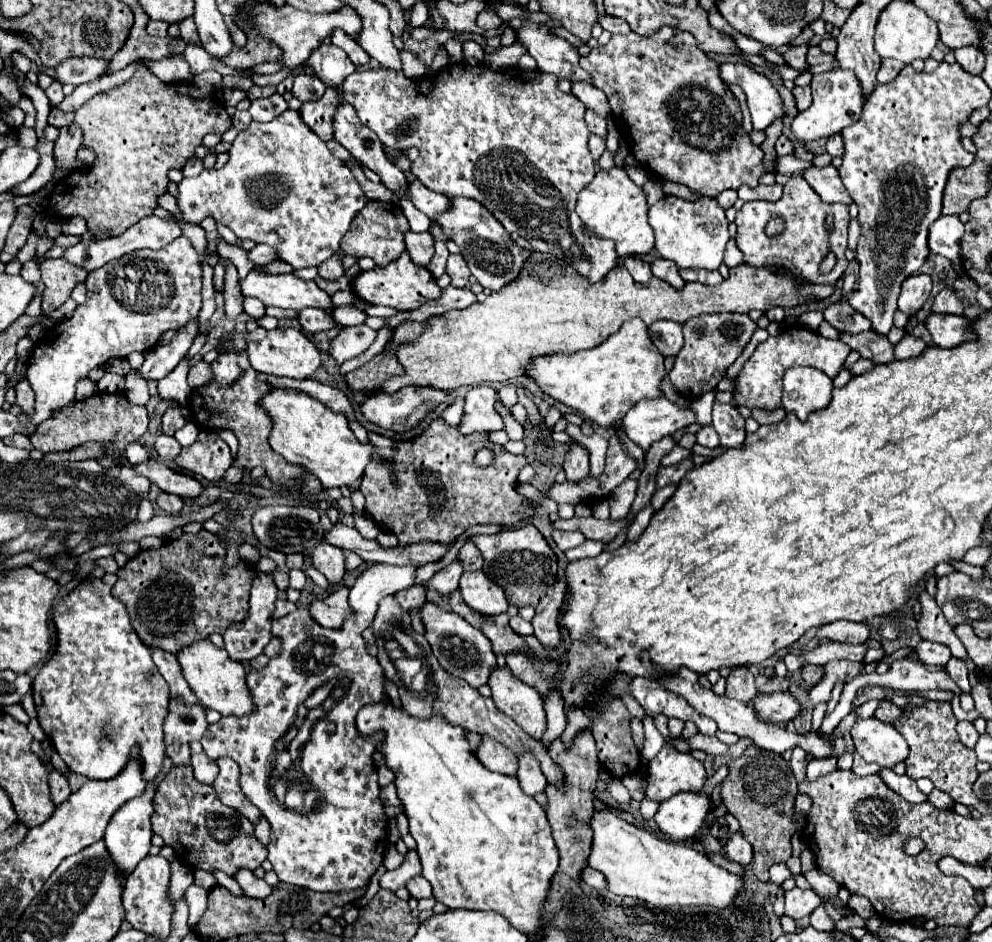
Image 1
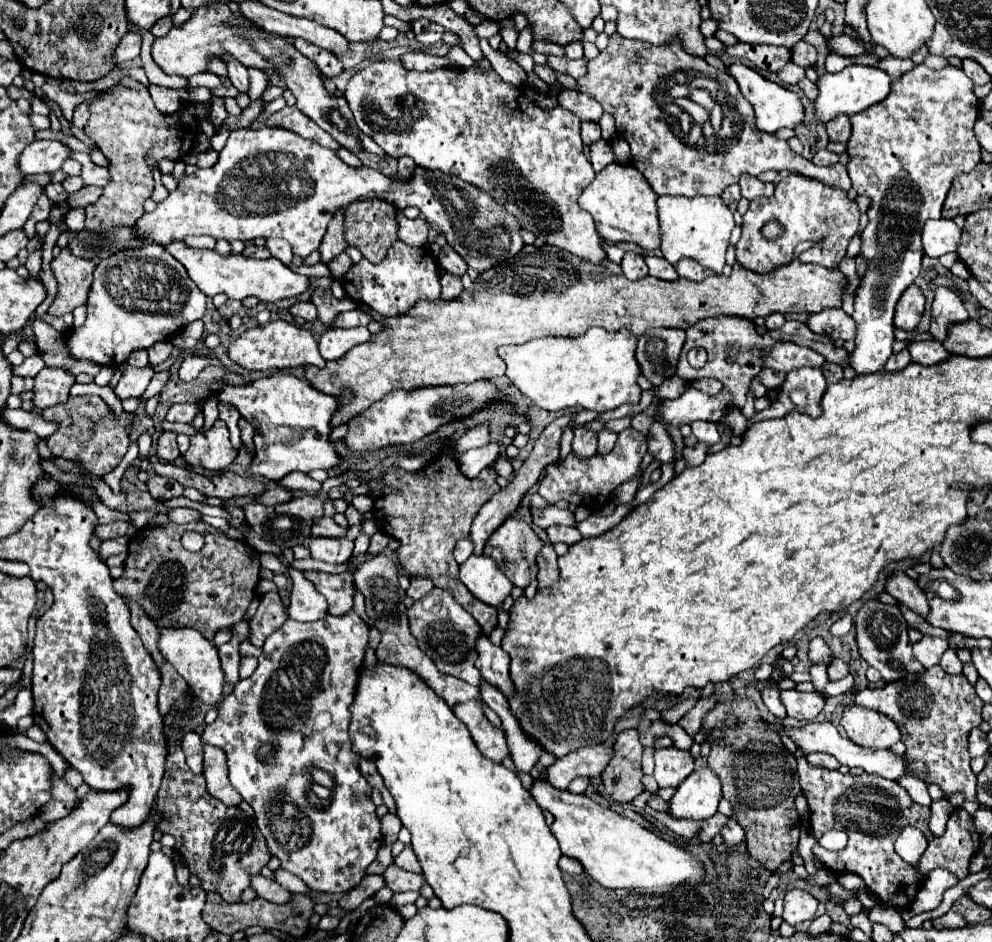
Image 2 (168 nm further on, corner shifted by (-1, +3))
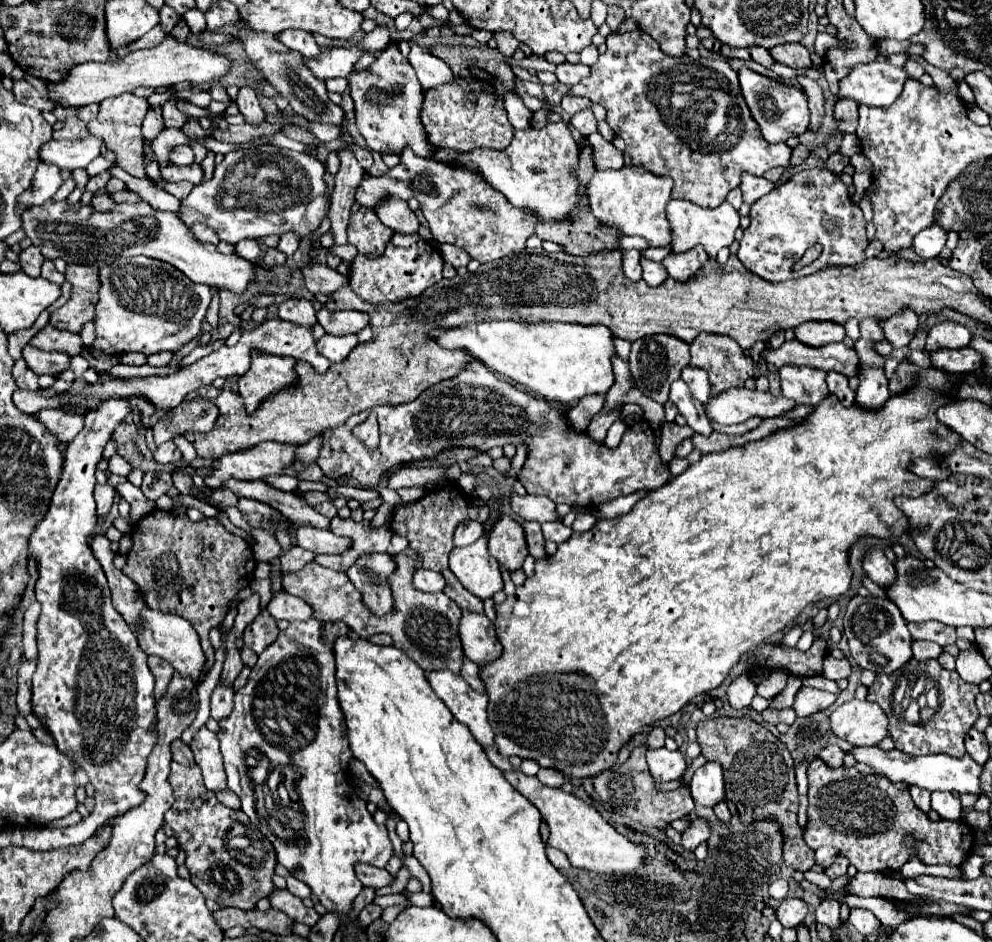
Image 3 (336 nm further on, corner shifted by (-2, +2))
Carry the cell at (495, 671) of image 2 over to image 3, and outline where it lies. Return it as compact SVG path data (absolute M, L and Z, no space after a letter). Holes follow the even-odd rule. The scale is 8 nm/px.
M461 612L461 646L467 658L477 662L479 666L497 660L501 656L501 644L495 634L493 622L479 612Z

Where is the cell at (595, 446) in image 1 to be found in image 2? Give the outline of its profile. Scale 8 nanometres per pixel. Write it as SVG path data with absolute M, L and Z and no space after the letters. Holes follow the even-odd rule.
M602 429L600 433L598 433L598 455L606 455L606 453L610 453L612 451L612 447L614 447L614 443L616 443L616 433L612 433L612 431L608 431L608 429Z

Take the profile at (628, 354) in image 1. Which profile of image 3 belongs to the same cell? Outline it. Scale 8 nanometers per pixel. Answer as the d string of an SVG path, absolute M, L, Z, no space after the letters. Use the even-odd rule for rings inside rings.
M503 320L503 322L477 322L477 324L463 324L457 328L435 328L435 332L429 334L437 344L441 344L447 350L465 350L475 360L483 362L489 370L495 370L533 394L551 400L551 402L577 402L587 394L605 394L613 382L613 370L611 370L611 356L615 354L613 348L613 334L605 326L581 326L581 324L559 324L559 322L541 322L541 324L525 324L515 320Z

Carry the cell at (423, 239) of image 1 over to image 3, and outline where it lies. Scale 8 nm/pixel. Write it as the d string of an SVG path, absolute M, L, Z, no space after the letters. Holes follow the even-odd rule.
M385 196L381 204L375 208L379 220L389 226L393 232L403 232L403 234L413 234L419 230L419 220L413 214L413 210L407 206L405 200L397 196Z

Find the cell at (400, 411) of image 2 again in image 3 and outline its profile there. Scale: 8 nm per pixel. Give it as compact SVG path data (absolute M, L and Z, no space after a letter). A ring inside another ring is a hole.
M469 362L461 372L457 372L457 376L453 376L453 378L449 378L449 380L443 380L443 382L437 382L433 388L429 388L429 390L425 390L415 402L409 402L409 404L399 404L399 406L375 406L375 408L371 408L369 412L359 412L359 414L353 414L341 428L329 428L329 430L325 430L321 436L323 436L323 444L321 444L321 452L319 452L319 460L317 460L317 466L323 470L323 474L327 476L327 478L339 478L339 476L353 476L363 488L369 488L369 490L373 490L377 484L379 484L379 480L381 480L381 476L389 470L389 468L393 468L393 466L397 466L397 464L407 464L407 462L419 462L419 460L433 460L439 452L445 452L445 450L449 450L449 448L473 448L473 450L481 450L481 452L487 452L489 448L493 448L493 446L507 446L507 444L513 444L513 446L519 446L519 444L525 444L525 448L527 448L527 458L525 458L525 464L523 464L523 468L521 468L521 472L519 472L519 482L523 484L523 488L529 492L529 494L539 494L539 496L547 496L547 498L551 498L555 504L559 504L559 502L565 502L565 504L569 504L569 506L581 506L581 508L597 508L599 504L603 504L603 502L607 502L607 500L611 500L611 498L617 498L619 494L633 494L633 492L639 492L639 490L657 490L657 488L661 488L669 478L671 478L671 474L669 474L669 466L659 458L659 452L657 452L657 444L655 444L655 434L653 434L653 428L645 422L645 420L639 420L639 422L633 422L629 428L627 428L627 432L623 434L623 440L621 440L621 444L617 446L617 448L605 448L603 444L597 444L595 440L589 440L589 436L587 436L587 432L573 432L571 430L571 426L569 426L569 422L567 422L567 416L565 416L565 412L563 410L557 410L557 408L551 408L545 400L541 400L541 398L535 398L535 396L531 396L531 394L527 394L527 392L523 392L523 390L519 390L519 388L515 388L515 386L511 386L509 382L503 382L503 380L499 380L489 368L485 368L481 362ZM369 412L375 412L377 414L377 420L379 420L379 434L381 434L381 440L379 440L379 446L375 448L375 450L369 450L369 448L365 448L365 444L359 440L359 438L355 438L353 436L353 428L357 426L357 424L361 424L361 422L365 422L367 420L367 414Z

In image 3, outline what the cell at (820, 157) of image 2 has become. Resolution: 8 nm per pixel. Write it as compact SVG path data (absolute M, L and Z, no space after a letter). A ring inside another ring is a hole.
M837 152L837 154L831 154L829 156L829 160L825 162L825 168L831 170L831 172L835 172L835 174L841 174L847 164L849 164L849 158L845 154L839 154Z

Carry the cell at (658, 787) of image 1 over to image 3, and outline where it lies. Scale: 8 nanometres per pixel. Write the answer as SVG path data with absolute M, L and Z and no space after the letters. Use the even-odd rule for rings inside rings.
M657 748L657 750L647 750L647 764L651 770L651 776L657 782L671 782L677 780L685 774L687 762L685 756L675 750L667 750L667 748Z

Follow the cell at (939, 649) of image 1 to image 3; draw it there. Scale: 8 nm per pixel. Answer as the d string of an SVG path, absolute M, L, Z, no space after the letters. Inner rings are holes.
M913 640L911 648L913 648L913 656L917 660L939 658L939 654L941 654L941 646L935 644L935 642L927 642L927 640Z

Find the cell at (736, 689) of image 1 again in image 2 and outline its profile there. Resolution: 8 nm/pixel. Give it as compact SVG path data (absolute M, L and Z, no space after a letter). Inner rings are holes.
M734 699L716 705L716 709L704 717L702 727L708 735L716 727L724 731L726 737L720 743L714 743L708 755L708 767L718 775L722 795L732 803L736 821L746 831L750 857L768 871L774 871L780 863L790 859L798 845L800 819L794 809L794 797L800 793L800 785L796 779L796 757L786 751L780 735L764 729L762 723L756 723L758 719L760 713L752 699ZM728 713L738 715L744 723L740 723L736 729L722 727L722 719Z

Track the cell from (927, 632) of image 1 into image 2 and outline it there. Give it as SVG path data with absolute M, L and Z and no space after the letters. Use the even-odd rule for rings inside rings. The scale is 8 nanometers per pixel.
M896 571L888 583L886 583L886 591L896 597L902 605L910 607L914 613L918 613L920 617L928 617L928 601L924 591L920 591L920 587L916 587L916 581L912 581L906 573Z

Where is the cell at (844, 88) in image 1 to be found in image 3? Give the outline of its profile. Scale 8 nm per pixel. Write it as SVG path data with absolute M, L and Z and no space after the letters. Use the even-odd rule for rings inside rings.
M887 60L857 64L857 68L841 80L839 98L853 98L859 104L885 108L899 98L905 80L907 72Z

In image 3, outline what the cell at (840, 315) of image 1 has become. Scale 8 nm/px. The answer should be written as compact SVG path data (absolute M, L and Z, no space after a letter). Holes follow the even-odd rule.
M805 322L797 326L793 332L795 332L795 340L799 340L805 346L813 346L813 348L821 348L831 342L843 342L845 338L845 328L841 324Z

